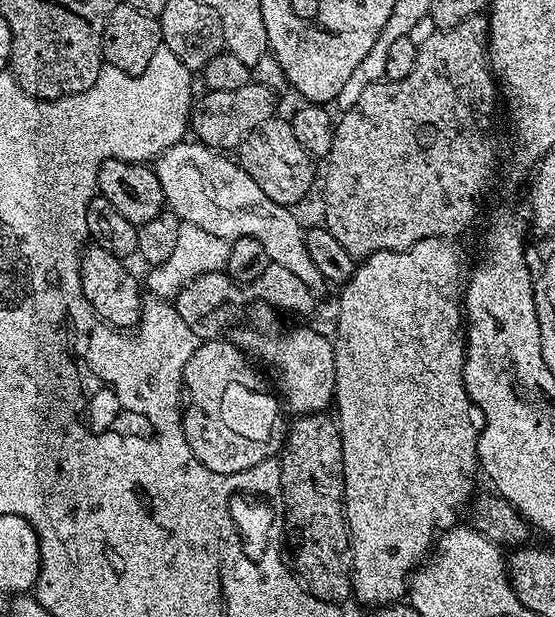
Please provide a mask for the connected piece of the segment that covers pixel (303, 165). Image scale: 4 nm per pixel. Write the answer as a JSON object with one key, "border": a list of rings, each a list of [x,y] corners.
{"border":[[[272,117],[253,129],[237,149],[237,162],[249,177],[253,177],[253,181],[257,181],[257,185],[261,185],[265,197],[269,197],[269,201],[277,201],[277,205],[282,207],[294,208],[295,203],[301,202],[310,193],[311,186],[317,183],[316,160],[308,151],[301,149],[286,118]]]}

